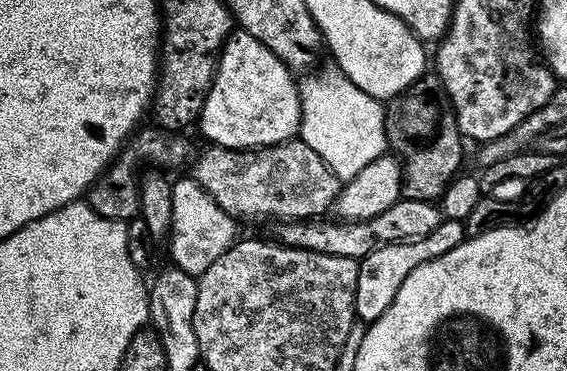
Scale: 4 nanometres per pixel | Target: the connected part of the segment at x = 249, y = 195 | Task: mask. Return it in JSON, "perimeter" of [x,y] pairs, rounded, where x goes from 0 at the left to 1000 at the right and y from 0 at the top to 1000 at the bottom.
{"perimeter":[[[529,372],[503,377],[496,388],[480,388],[469,399],[386,399],[381,394],[363,396],[363,410],[349,407],[344,429],[339,434],[337,464],[339,482],[347,488],[351,501],[358,501],[358,512],[365,512],[365,523],[372,523],[372,534],[379,534],[379,544],[407,585],[427,588],[434,582],[439,593],[489,593],[487,598],[536,598],[554,588],[566,588],[575,580],[573,571],[589,558],[594,547],[594,526],[601,520],[605,488],[591,472],[580,453],[577,437],[570,437],[570,426],[563,426],[563,415],[556,415],[556,404],[549,404],[549,394],[541,394],[541,383],[534,383]]]}

